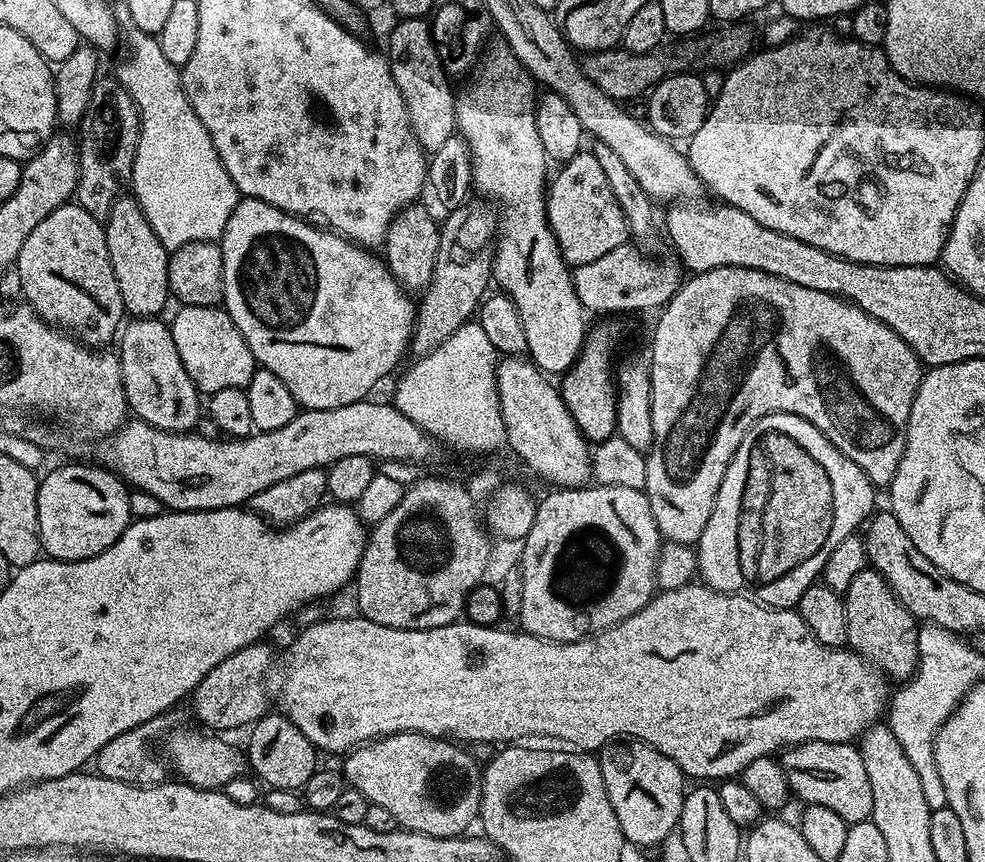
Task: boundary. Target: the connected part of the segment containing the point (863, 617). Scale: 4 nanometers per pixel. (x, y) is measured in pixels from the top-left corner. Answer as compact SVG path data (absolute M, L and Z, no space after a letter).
M871 566L863 568L861 572L854 574L854 582L850 582L850 586L842 595L846 606L847 647L875 665L889 681L911 680L918 666L918 638L916 637L918 621L910 614L910 610L906 610L906 606L902 606L902 602L892 592L892 587L882 578L882 574L878 574Z

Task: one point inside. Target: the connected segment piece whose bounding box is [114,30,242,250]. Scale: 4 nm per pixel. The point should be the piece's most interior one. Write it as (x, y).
(178, 180)

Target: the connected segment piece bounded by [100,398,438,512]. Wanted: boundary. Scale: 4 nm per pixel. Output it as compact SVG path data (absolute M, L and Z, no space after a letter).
M365 398L354 402L350 406L338 406L330 410L307 410L297 411L294 417L286 426L278 426L278 430L270 430L269 432L256 432L251 436L242 436L239 438L219 438L208 439L205 436L191 432L167 432L161 428L145 422L145 420L129 419L121 428L112 433L103 441L104 449L101 450L100 456L103 467L113 471L121 480L127 482L133 489L141 492L149 492L154 494L154 498L158 498L164 504L165 509L175 510L178 512L205 512L206 510L218 510L219 508L238 508L247 505L254 498L254 494L258 494L262 490L266 490L270 486L274 486L278 482L282 482L286 478L290 478L294 474L302 474L302 470L312 470L314 468L327 469L328 465L338 462L338 458L350 458L350 454L362 454L363 456L371 456L373 461L381 462L380 460L392 460L396 464L410 464L419 466L424 464L438 449L437 441L433 440L427 432L423 432L414 422L410 422L410 418L406 418L406 414L399 412L395 403L375 404L372 398Z

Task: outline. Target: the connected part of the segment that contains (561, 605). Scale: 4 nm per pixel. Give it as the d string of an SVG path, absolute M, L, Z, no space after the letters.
M593 483L591 486L582 488L556 488L548 490L544 497L539 497L534 514L534 526L524 535L520 552L520 564L518 571L522 580L522 602L518 617L519 627L527 632L529 636L536 636L540 640L555 640L557 644L569 644L575 640L586 640L589 636L603 632L606 628L615 628L630 614L638 614L642 606L646 606L656 595L656 563L660 553L662 537L658 526L654 522L654 514L650 510L648 493L630 486L606 486L605 484Z

